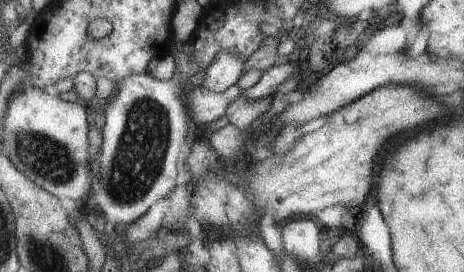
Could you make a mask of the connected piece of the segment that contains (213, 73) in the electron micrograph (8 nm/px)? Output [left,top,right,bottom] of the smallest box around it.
[200,50,246,93]

